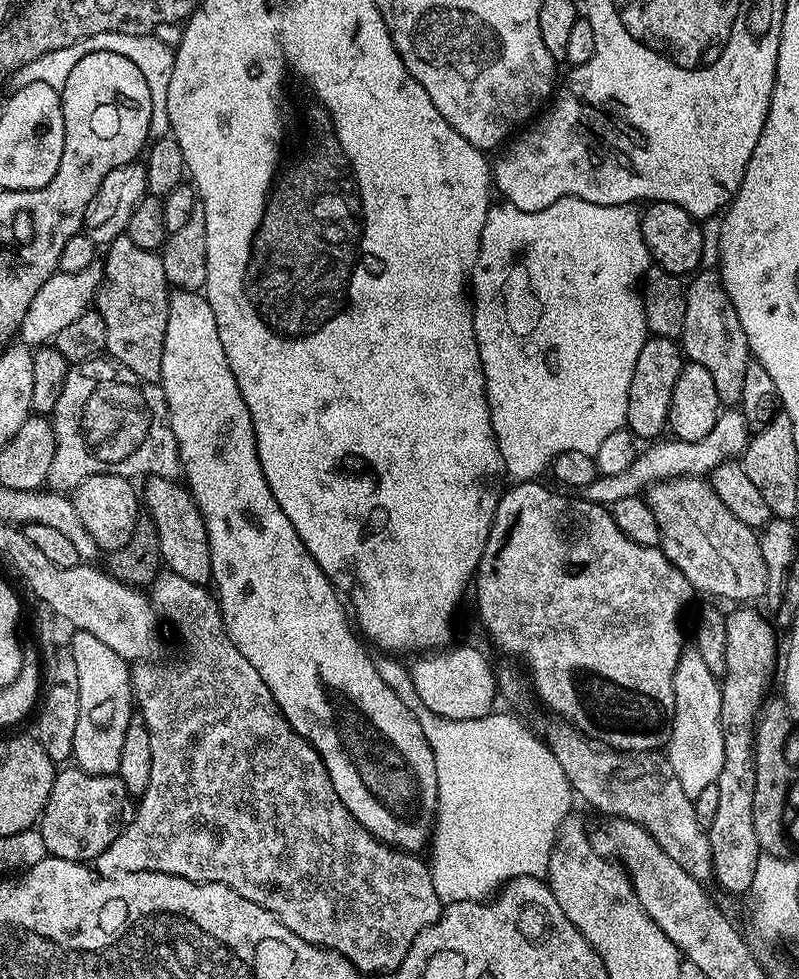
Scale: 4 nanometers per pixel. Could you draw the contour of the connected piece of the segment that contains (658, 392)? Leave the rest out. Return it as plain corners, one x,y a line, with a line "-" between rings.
652,336
642,346
642,354
638,354
638,366
634,366
634,378
630,378
626,427
633,437
648,442
659,437
659,432
668,428
668,411
674,398
674,382
678,382
678,374
684,369
685,363
686,357
675,339

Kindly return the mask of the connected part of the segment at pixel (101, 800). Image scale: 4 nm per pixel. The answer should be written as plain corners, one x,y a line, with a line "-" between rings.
64,766
54,778
50,798
38,821
38,830
42,834
42,842
46,842
49,856
94,862
131,823
136,809
134,796
128,792
119,775
99,776
75,766

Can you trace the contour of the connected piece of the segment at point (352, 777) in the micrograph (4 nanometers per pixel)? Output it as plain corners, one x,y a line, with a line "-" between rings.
176,290
171,293
168,302
168,317
166,318
166,342
162,346
162,374
158,383
163,388
164,397
168,403
168,421
180,451
183,479
186,481
186,487
191,492
192,500
198,506
206,526
206,534
210,542
211,583
216,584
214,592
218,597
224,631
228,633
233,646
240,651
242,658
246,658
246,662
250,662
250,666
254,666
254,670
258,670
258,674
262,674
262,682
266,682
270,694
274,694
274,702
278,702
282,714
288,719
293,730
302,738
309,740
314,746
314,750
320,755
326,770
330,774
330,782
334,786
338,798
342,798
346,810
350,810
350,814
356,821
367,829
372,836
393,848
399,848
413,854
419,853
421,851
419,848
427,849
436,822
436,803
438,802
438,774
434,766
432,747
426,742
426,734
422,730
415,711
408,708
406,702
402,702
402,698
398,698
396,688
384,681
384,676
376,669
371,654
360,645
361,637
354,631
354,624
350,619
350,612
345,601
344,604
340,601
341,593
338,591
337,585
328,579
325,572
318,566
318,562
314,562
314,558
306,550
302,538
298,538
298,530
294,530
290,518
286,518
286,514
282,514
282,506
278,506
274,494
270,494
270,486
266,482
266,474
262,474
262,462
258,458
256,435
250,418
250,410
246,410
242,390
238,390
238,382
230,370
226,350
222,350
222,338
218,338
218,322
214,322
214,310
210,310
210,302
207,296
200,292

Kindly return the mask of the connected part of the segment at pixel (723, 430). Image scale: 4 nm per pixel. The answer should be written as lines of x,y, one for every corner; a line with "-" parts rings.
728,408
721,411
719,422
706,434
706,438
698,442
686,442
675,438
659,439
643,447
636,455
631,466
620,477
622,496
637,495
649,484
662,480
673,480
675,477
709,475
720,464
737,459
743,455
750,439
750,425
743,411
738,408

